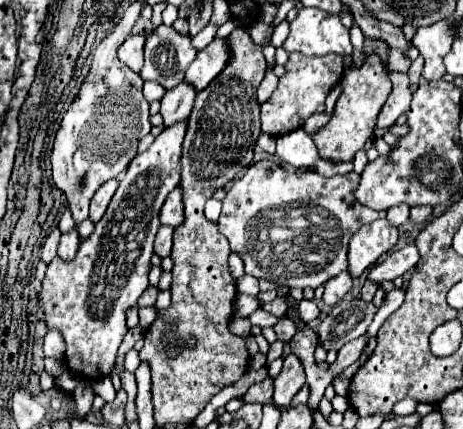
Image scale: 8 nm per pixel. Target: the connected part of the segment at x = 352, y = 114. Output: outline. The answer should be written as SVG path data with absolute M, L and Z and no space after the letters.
M365 56L365 64L361 68L347 68L341 78L343 92L335 104L335 112L331 120L317 130L311 138L317 146L317 152L327 162L353 162L357 150L365 146L365 142L371 138L377 122L377 114L383 108L391 82L387 76L385 66L379 62L379 56Z

